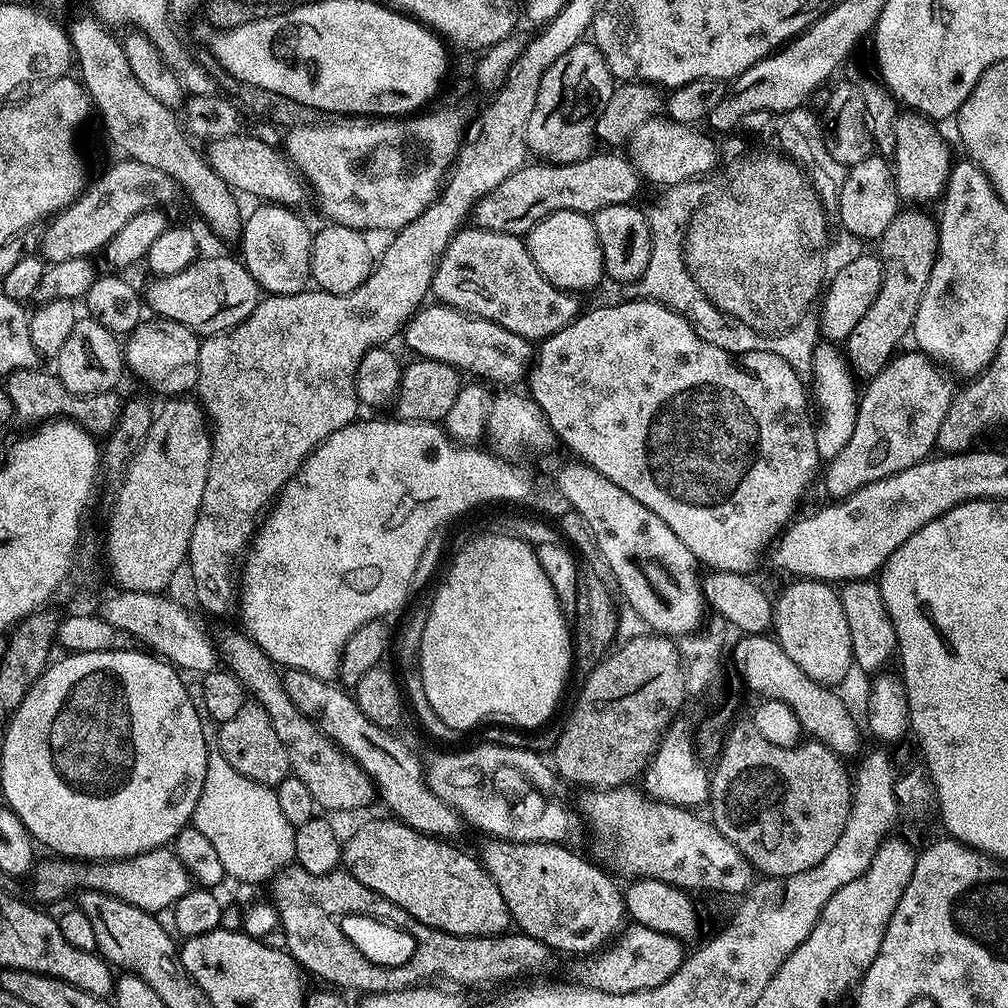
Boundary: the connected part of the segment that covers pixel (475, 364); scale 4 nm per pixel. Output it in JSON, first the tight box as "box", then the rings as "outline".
{"box":[402,302,530,385],"outline":[[[439,302],[421,306],[417,312],[413,313],[402,328],[402,336],[403,334],[405,346],[410,351],[416,352],[412,354],[417,357],[453,364],[460,369],[461,373],[468,375],[469,372],[472,375],[469,377],[479,378],[481,381],[491,382],[493,385],[512,384],[515,380],[523,381],[530,367],[529,341],[523,340],[518,334],[514,334],[494,322],[483,320],[480,316],[471,316],[468,312],[462,312],[458,308],[449,308],[448,305]]]}

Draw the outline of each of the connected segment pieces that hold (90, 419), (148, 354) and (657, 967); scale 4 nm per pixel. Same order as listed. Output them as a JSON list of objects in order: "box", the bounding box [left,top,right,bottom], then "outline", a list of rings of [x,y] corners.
[{"box":[2,367,121,434],"outline":[[[43,367],[20,368],[17,372],[8,373],[3,381],[2,391],[8,396],[8,403],[11,411],[20,420],[36,420],[32,422],[47,422],[57,418],[66,420],[74,420],[80,427],[93,434],[107,434],[112,431],[112,427],[116,425],[116,419],[120,417],[121,397],[116,397],[115,391],[99,392],[97,396],[79,396],[70,390],[66,390],[66,386],[62,386],[62,382],[57,378],[55,371],[48,370],[43,372]]]},{"box":[124,320,201,396],"outline":[[[165,320],[157,321],[157,325],[148,323],[141,323],[127,337],[124,346],[127,367],[131,372],[133,370],[140,377],[152,382],[162,396],[182,396],[193,391],[198,378],[201,339],[180,323]]]},{"box":[588,923,686,994],"outline":[[[633,923],[631,927],[625,927],[615,943],[595,957],[597,960],[588,968],[588,976],[592,979],[589,980],[591,987],[610,994],[641,992],[662,986],[662,982],[670,978],[670,974],[680,969],[686,948],[677,936],[662,934],[637,923]]]}]

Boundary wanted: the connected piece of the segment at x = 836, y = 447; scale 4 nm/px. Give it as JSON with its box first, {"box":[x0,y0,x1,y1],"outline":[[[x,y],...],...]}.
{"box":[810,343,858,461],"outline":[[[819,343],[813,352],[810,365],[810,376],[816,379],[816,396],[814,392],[814,404],[820,407],[820,420],[815,421],[814,442],[821,461],[832,460],[838,454],[842,454],[846,442],[850,442],[850,434],[854,434],[854,422],[856,421],[856,406],[858,403],[858,390],[854,388],[854,381],[848,361],[842,355],[835,343]]]}

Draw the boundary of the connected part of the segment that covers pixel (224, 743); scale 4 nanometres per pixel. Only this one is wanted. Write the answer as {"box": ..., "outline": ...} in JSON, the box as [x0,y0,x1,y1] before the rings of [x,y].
{"box":[218,699,290,786],"outline":[[[245,699],[242,710],[230,718],[230,722],[219,725],[220,741],[218,747],[221,754],[246,778],[259,784],[277,786],[290,775],[288,751],[282,746],[282,738],[274,731],[274,722],[270,722],[270,714],[255,700]]]}

